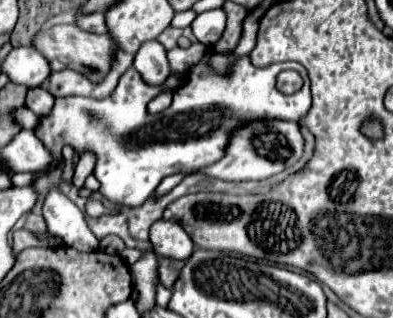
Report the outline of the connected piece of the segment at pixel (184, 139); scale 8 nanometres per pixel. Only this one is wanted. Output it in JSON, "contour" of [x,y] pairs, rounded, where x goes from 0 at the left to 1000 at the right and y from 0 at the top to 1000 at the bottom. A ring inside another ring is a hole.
{"contour":[[[527,164],[506,201],[481,214],[476,258],[455,270],[440,289],[440,327],[394,365],[379,365],[374,346],[349,346],[344,352],[344,289],[338,289],[338,214],[328,214],[293,289],[267,308],[267,314],[226,314],[211,302],[170,302],[170,308],[140,308],[140,333],[120,371],[104,371],[99,403],[89,421],[115,447],[140,478],[155,478],[165,453],[181,453],[191,472],[237,472],[247,484],[247,516],[237,547],[257,572],[257,610],[303,648],[323,654],[354,654],[369,642],[369,629],[394,604],[394,591],[410,579],[420,553],[435,547],[491,547],[511,528],[527,528],[547,509],[557,509],[573,491],[573,472],[593,434],[593,415],[618,403],[623,390],[644,377],[740,377],[761,384],[781,365],[791,346],[791,289],[786,289],[786,245],[781,226],[766,201],[756,195],[715,195],[715,201],[690,201],[674,214],[654,214],[639,201],[634,176],[598,182],[583,226],[557,233],[542,208],[532,214],[532,182],[547,164]],[[720,220],[756,220],[771,245],[771,277],[740,302],[720,296],[705,283],[705,233]]]}

